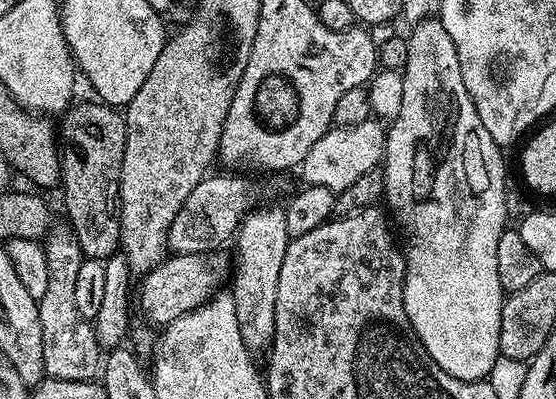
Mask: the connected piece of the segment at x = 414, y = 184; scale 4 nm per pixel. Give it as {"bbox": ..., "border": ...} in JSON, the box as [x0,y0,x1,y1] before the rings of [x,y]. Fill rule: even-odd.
{"bbox":[382,18,508,381],"border":[[[425,18],[419,24],[418,30],[420,30],[420,35],[409,34],[407,36],[408,56],[402,72],[404,77],[402,81],[402,109],[398,113],[398,117],[391,120],[386,131],[382,156],[383,202],[388,203],[387,210],[390,212],[391,218],[395,222],[396,219],[400,222],[400,227],[404,230],[404,239],[408,242],[404,261],[404,308],[414,333],[422,341],[426,353],[430,353],[433,361],[446,373],[450,373],[450,377],[458,377],[462,381],[484,381],[487,380],[494,361],[501,356],[500,325],[506,293],[498,281],[498,261],[494,252],[498,249],[498,237],[502,237],[507,224],[504,222],[508,219],[508,199],[504,196],[505,152],[492,140],[490,133],[486,133],[486,125],[482,125],[482,117],[478,117],[478,113],[474,109],[474,101],[470,97],[470,93],[466,93],[466,81],[462,81],[462,69],[454,49],[454,41],[450,41],[450,35],[440,24],[439,18]]]}

